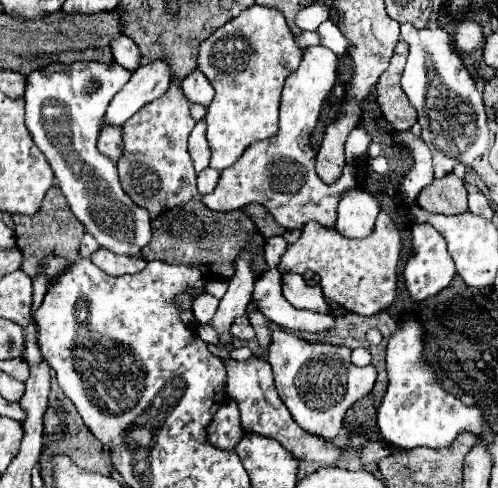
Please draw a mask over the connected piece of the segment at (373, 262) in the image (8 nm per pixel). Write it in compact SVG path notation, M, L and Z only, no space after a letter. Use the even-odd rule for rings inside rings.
M382 210L376 218L374 230L362 240L350 240L334 228L326 228L310 220L302 228L298 242L288 246L282 258L282 272L304 274L312 270L320 276L320 286L330 304L342 306L360 316L372 316L394 302L397 287L397 266L402 246L400 231L392 218Z

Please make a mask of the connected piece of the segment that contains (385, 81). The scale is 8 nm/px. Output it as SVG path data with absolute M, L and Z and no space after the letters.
M398 42L394 48L394 56L390 60L390 66L386 72L382 72L378 84L376 84L376 100L386 116L386 120L394 126L394 130L410 130L416 124L416 112L406 100L406 94L400 88L400 76L404 72L408 56L408 44Z

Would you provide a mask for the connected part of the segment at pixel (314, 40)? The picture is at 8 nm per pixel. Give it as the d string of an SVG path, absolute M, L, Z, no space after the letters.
M302 32L296 42L300 44L300 48L308 48L308 46L318 46L320 44L320 34L318 32Z

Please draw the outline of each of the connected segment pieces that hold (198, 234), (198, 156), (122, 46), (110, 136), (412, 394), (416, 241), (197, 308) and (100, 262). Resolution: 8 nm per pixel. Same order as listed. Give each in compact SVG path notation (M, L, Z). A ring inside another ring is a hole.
M192 198L182 206L164 210L158 218L152 220L152 240L142 252L146 260L196 266L202 270L206 280L228 280L234 274L232 262L242 248L252 248L256 276L266 272L264 238L258 236L254 222L246 214L242 210L214 212L206 208L198 198Z
M198 120L192 134L190 134L190 140L188 140L188 152L192 156L196 172L204 170L210 164L210 146L206 142L204 132L206 132L206 122Z
M120 36L116 42L114 42L114 60L124 66L126 70L134 72L138 66L140 66L140 52L138 52L138 46L128 38L128 36Z
M104 124L98 138L98 150L116 162L122 156L122 128Z
M406 320L400 324L388 342L386 370L390 384L378 410L378 428L382 440L396 448L444 448L456 438L458 432L466 428L478 436L480 412L476 406L466 406L456 396L442 390L432 370L424 364L422 350L422 328L416 320Z
M414 224L412 226L412 244L414 244L414 254L408 260L406 268L404 268L404 280L406 280L406 288L412 294L414 300L426 300L428 296L434 296L436 292L444 290L456 270L454 270L454 262L446 250L446 240L444 236L434 230L430 224Z
M202 294L198 300L194 300L192 312L198 322L210 322L216 314L216 308L218 308L218 298L214 298L210 294Z
M100 248L90 258L100 270L104 270L110 276L122 276L122 274L136 274L138 270L146 268L146 260L136 256L122 256L114 254L106 248Z

